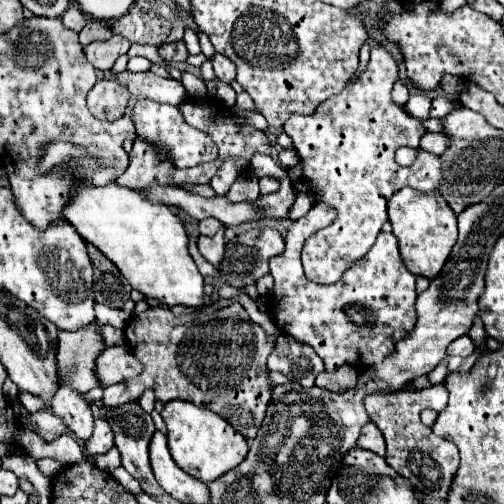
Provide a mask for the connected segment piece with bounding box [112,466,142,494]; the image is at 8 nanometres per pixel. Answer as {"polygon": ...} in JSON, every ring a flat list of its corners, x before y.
{"polygon":[[118,466,118,468,112,472,112,476,114,476,114,478,116,478,128,492,132,492,132,494,140,494,140,492,142,492,140,482,136,482,128,472,124,472,122,466]]}

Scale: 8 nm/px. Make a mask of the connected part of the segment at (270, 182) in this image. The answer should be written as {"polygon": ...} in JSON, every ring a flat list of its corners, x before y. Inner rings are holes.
{"polygon":[[264,176,264,178,260,178,260,180,258,180,258,186,260,186,260,194,262,194,262,196,266,196,266,194,272,194,272,192,276,192,276,190,280,188,278,180,276,180,276,178,270,178,270,176]]}

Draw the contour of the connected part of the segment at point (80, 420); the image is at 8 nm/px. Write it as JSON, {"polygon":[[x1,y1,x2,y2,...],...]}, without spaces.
{"polygon":[[62,384,54,396,54,412,64,418,68,428,74,432,76,438,88,440,92,436,92,410,86,404,84,396,70,388,68,384]]}

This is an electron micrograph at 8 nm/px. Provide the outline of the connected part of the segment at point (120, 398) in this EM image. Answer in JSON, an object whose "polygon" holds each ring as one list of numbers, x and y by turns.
{"polygon":[[114,384,114,386,108,386,104,388,104,398,102,398,102,404,106,408,116,408,120,404,126,404,130,402,130,394,126,392,124,384]]}

